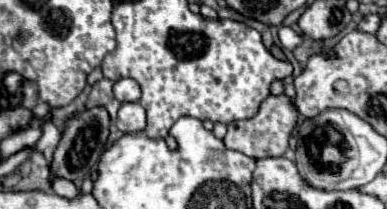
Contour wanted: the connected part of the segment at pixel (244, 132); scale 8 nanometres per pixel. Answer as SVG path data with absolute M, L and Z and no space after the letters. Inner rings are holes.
M268 96L262 106L260 112L254 118L248 120L236 120L228 124L228 134L224 136L224 144L230 150L242 152L250 158L266 158L266 156L284 156L284 152L288 150L288 138L296 126L298 120L298 110L296 106L290 102L288 96Z

